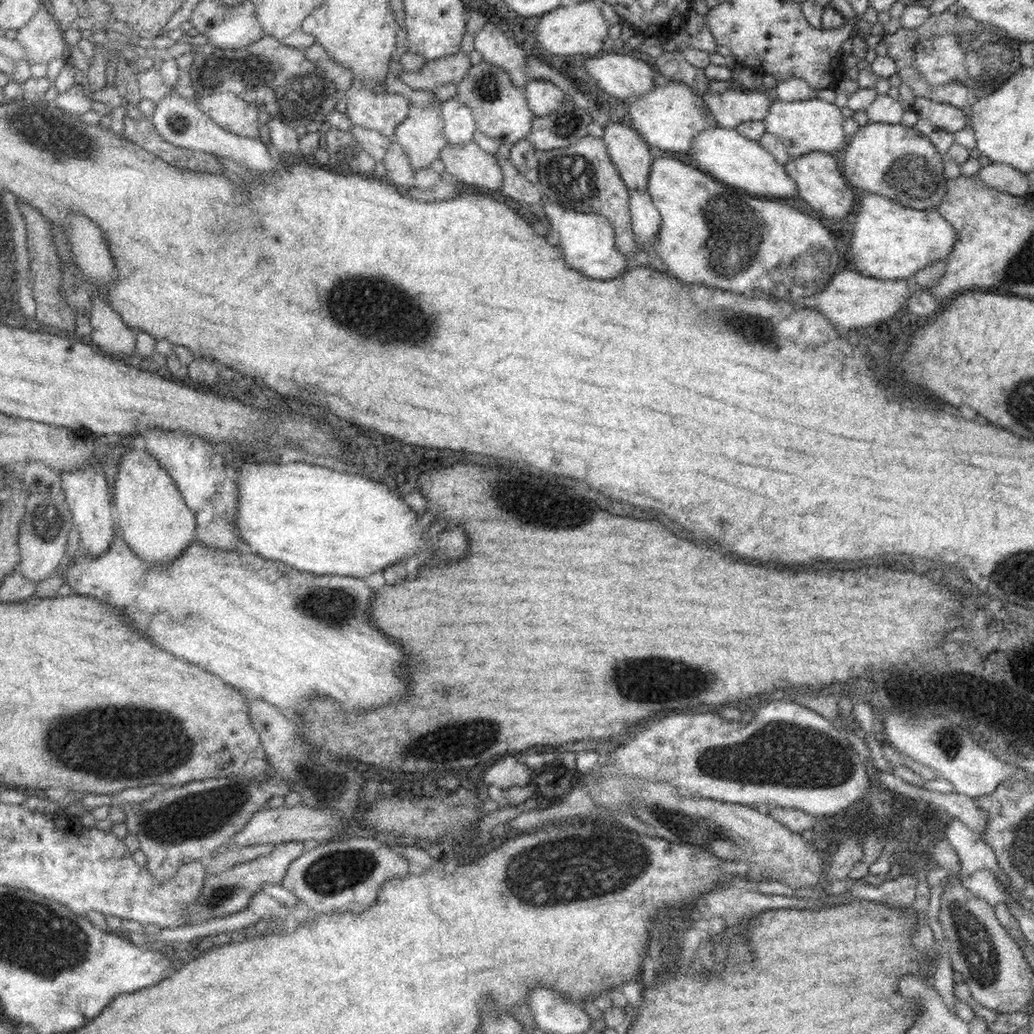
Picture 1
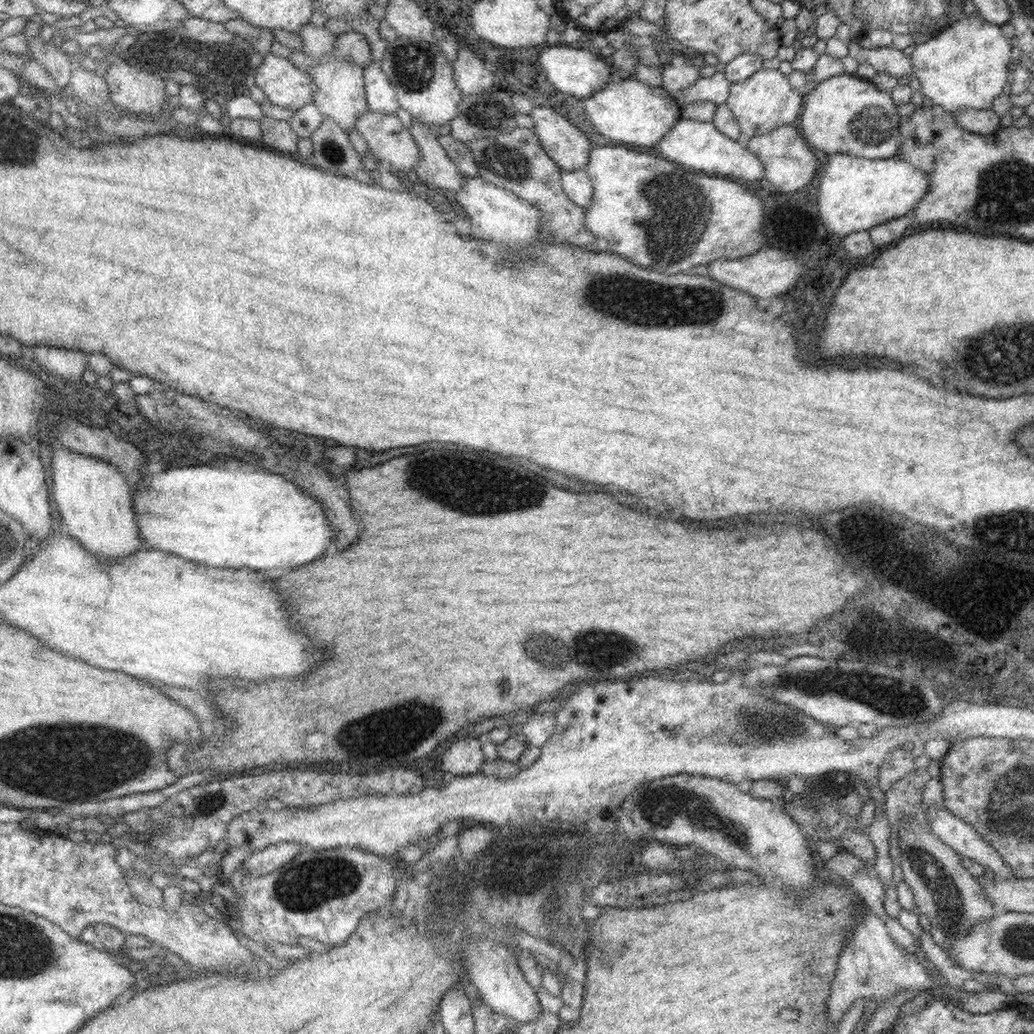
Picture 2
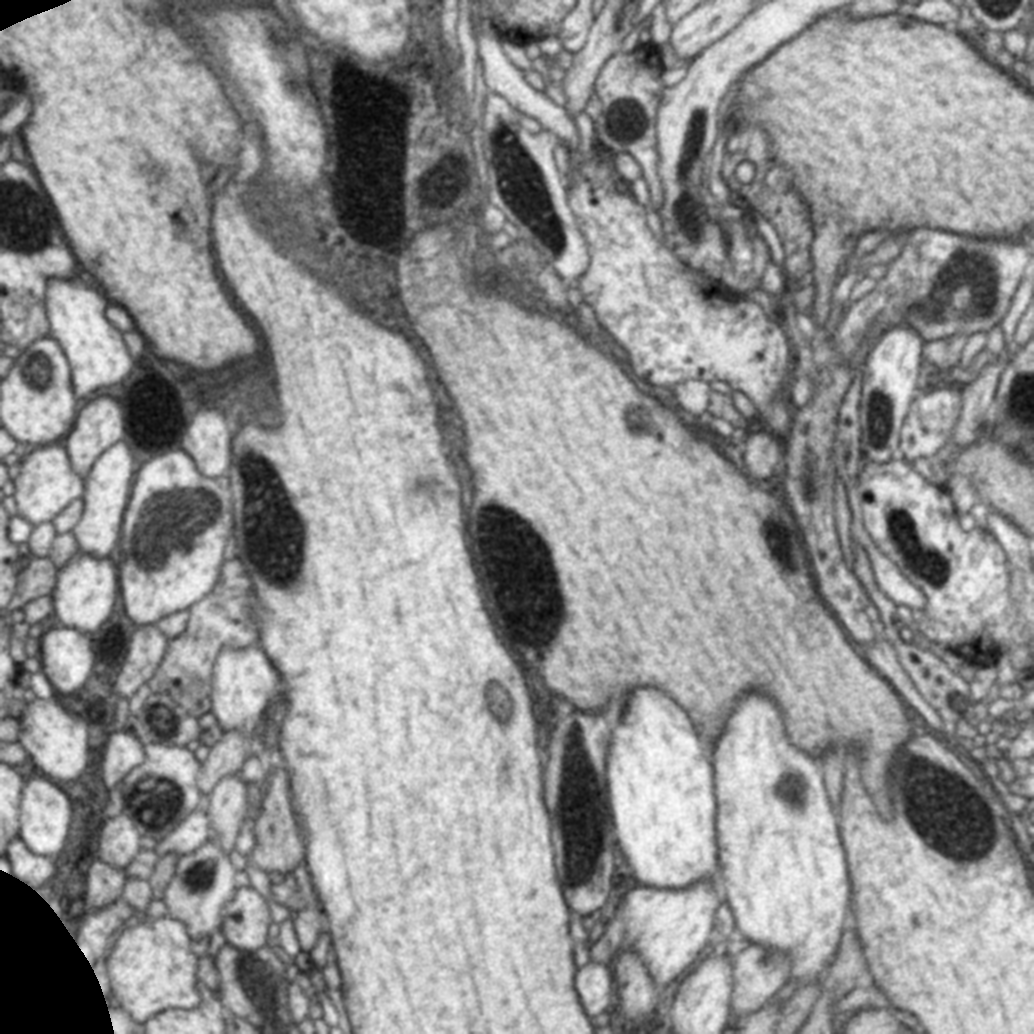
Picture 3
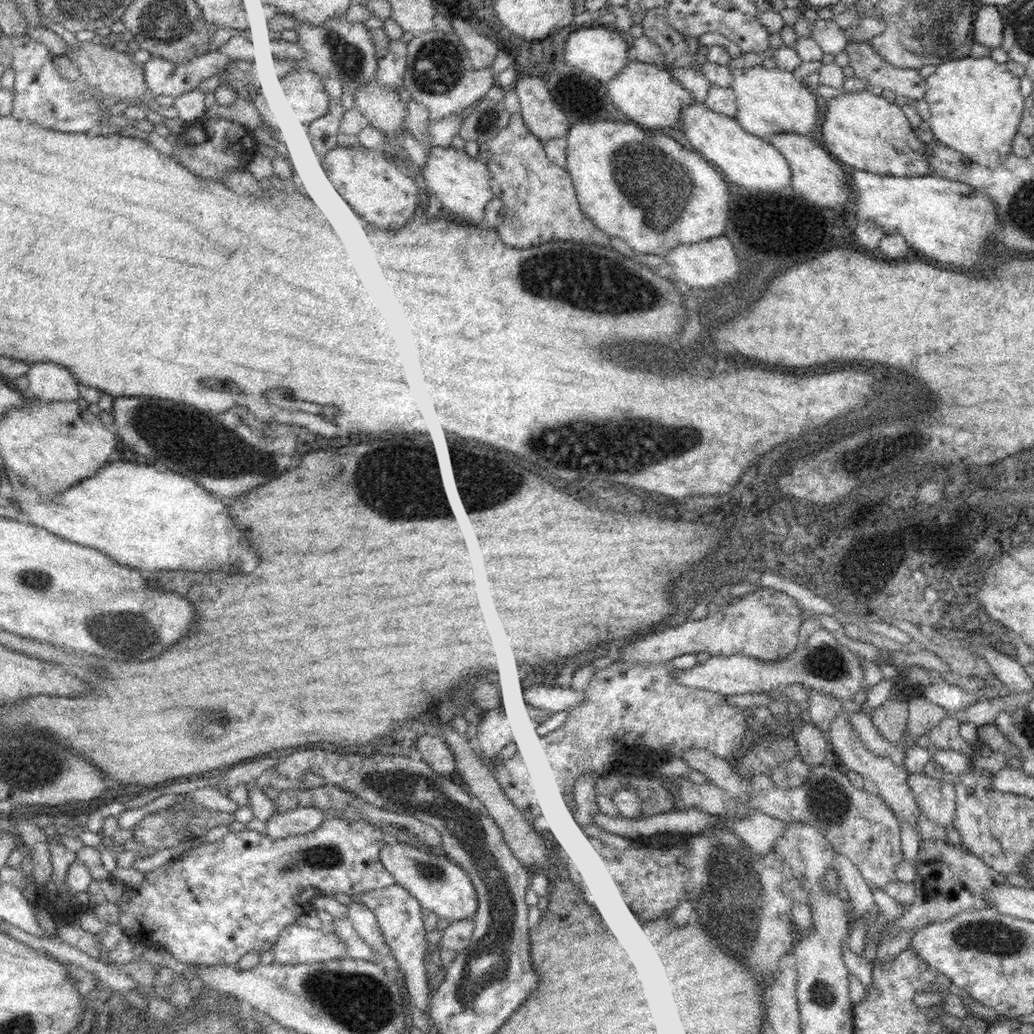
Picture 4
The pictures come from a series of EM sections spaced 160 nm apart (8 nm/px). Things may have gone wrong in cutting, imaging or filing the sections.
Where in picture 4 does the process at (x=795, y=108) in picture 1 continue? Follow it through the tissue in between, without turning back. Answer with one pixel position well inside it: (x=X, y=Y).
(x=770, y=101)

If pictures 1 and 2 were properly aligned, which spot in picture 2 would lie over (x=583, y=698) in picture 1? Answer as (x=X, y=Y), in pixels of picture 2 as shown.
(x=544, y=668)

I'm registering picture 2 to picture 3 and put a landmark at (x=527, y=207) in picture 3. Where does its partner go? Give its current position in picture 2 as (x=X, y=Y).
(x=801, y=678)

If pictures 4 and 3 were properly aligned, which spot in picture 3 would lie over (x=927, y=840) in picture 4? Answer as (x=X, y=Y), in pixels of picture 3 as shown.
(x=605, y=24)

